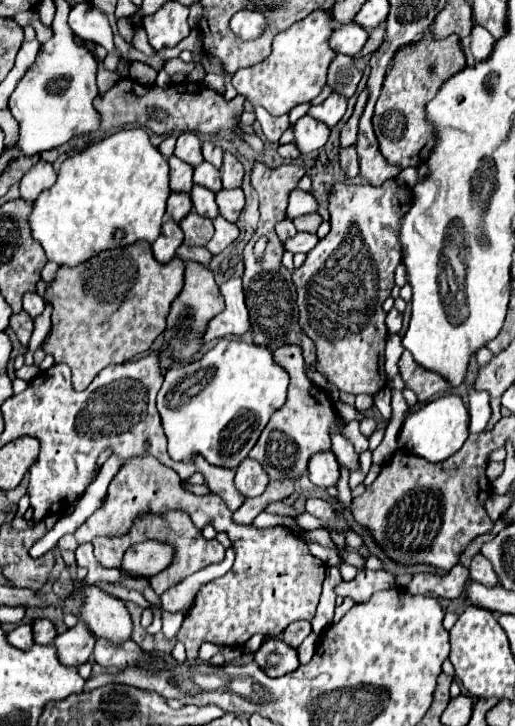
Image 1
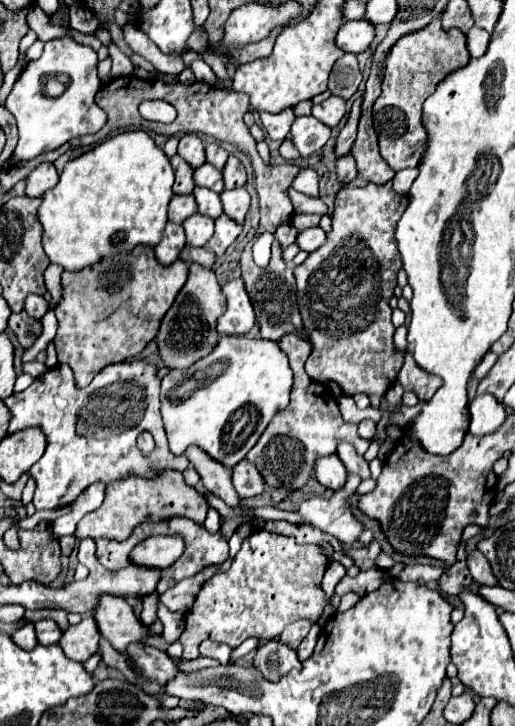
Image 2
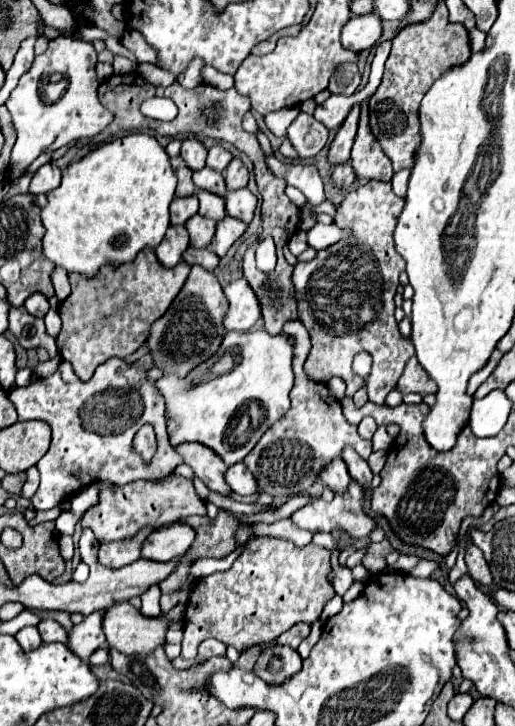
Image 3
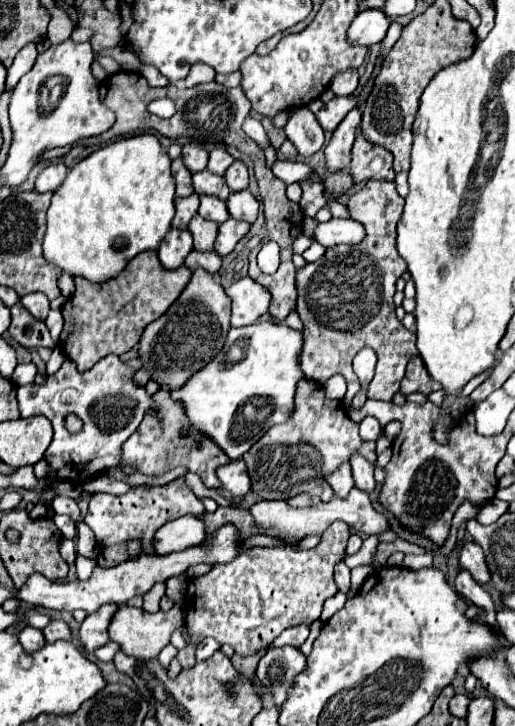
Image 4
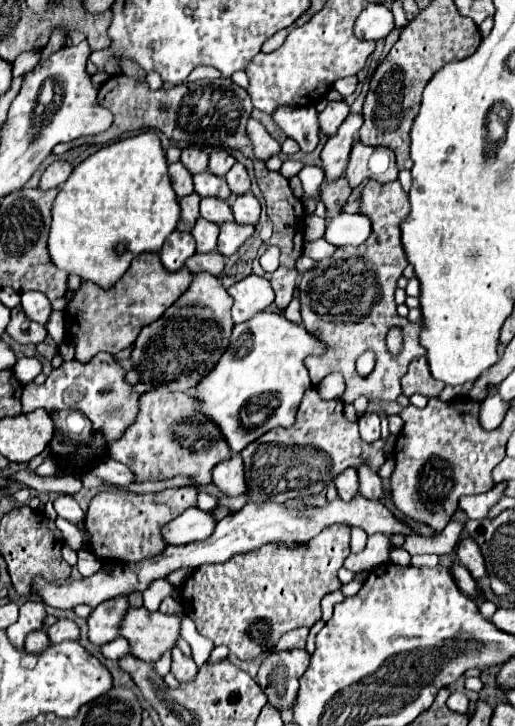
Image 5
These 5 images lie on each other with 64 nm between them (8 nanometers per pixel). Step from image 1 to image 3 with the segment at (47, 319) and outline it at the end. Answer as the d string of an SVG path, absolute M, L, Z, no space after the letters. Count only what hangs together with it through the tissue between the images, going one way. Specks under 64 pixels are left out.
M56 268L52 272L52 284L54 284L54 290L56 290L56 298L62 302L68 296L68 292L70 292L68 272L64 268Z

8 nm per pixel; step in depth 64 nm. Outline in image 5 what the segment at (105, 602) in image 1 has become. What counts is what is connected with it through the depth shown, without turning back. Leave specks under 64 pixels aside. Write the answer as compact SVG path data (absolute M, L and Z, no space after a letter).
M130 608L124 616L124 624L120 636L128 638L130 652L146 662L156 662L164 652L172 650L180 638L180 618L162 612L148 612L146 608Z

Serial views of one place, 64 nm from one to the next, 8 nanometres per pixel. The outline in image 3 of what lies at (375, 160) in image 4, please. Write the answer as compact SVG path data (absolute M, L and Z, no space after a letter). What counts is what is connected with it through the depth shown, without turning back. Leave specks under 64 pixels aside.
M362 118L358 124L356 142L352 146L352 168L360 180L392 180L392 162L390 158L380 150L378 140L372 136L368 128L368 120Z

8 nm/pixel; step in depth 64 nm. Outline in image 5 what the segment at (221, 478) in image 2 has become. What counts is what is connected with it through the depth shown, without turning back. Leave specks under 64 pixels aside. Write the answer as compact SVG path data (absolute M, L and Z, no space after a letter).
M164 388L140 394L136 420L126 428L124 436L108 446L110 458L126 464L134 474L134 482L158 482L174 476L190 476L198 484L210 482L210 470L232 456L218 424L204 418L202 422L182 420L182 412L198 412L202 402L184 392L168 392Z

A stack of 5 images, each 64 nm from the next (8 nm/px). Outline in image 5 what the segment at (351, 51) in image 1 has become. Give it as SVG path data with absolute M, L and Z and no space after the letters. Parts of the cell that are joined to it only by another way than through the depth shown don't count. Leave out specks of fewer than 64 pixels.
M370 2L356 20L356 36L364 40L386 38L394 28L394 14L388 6Z

